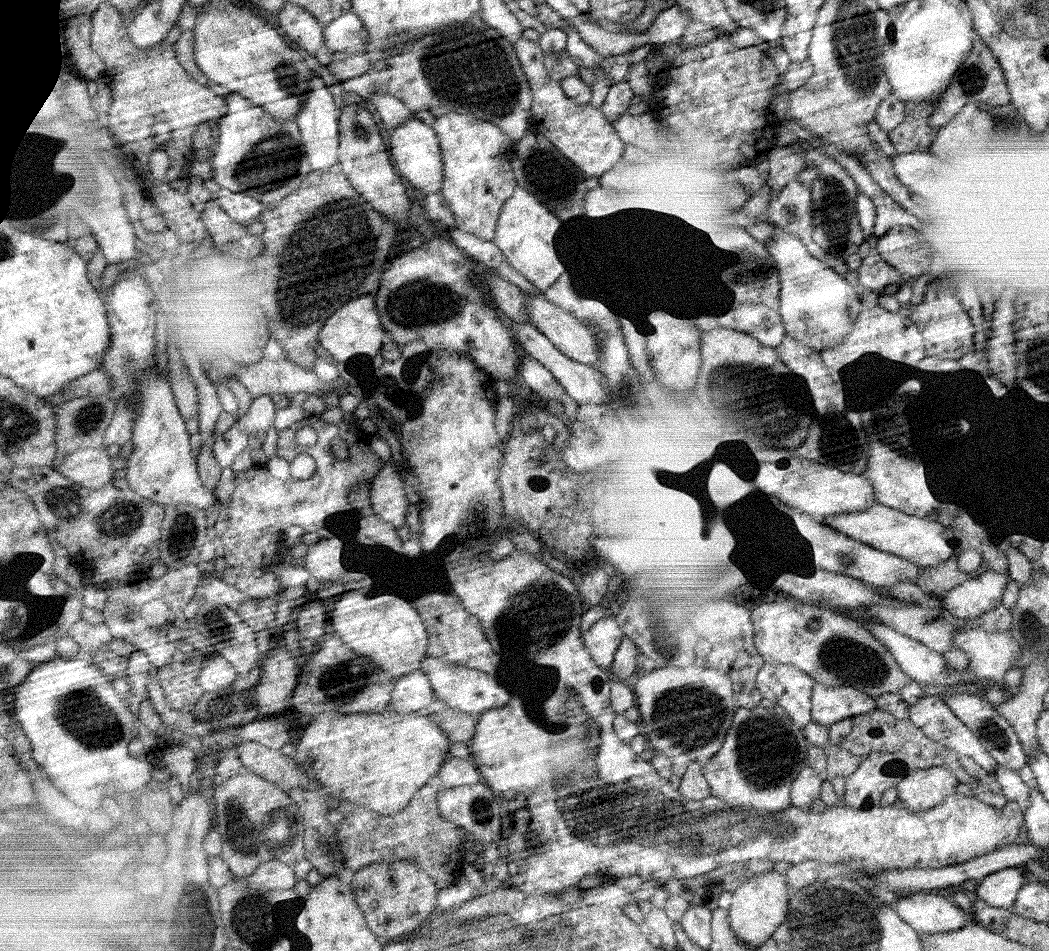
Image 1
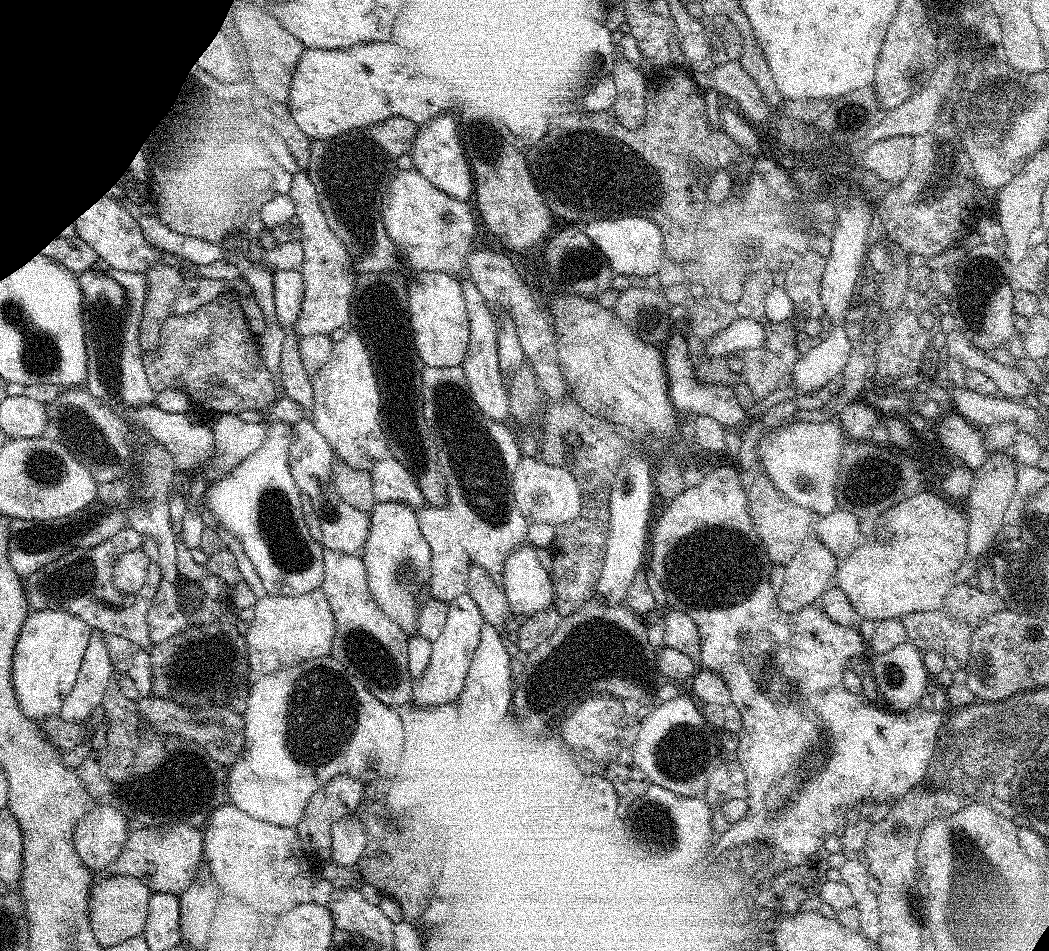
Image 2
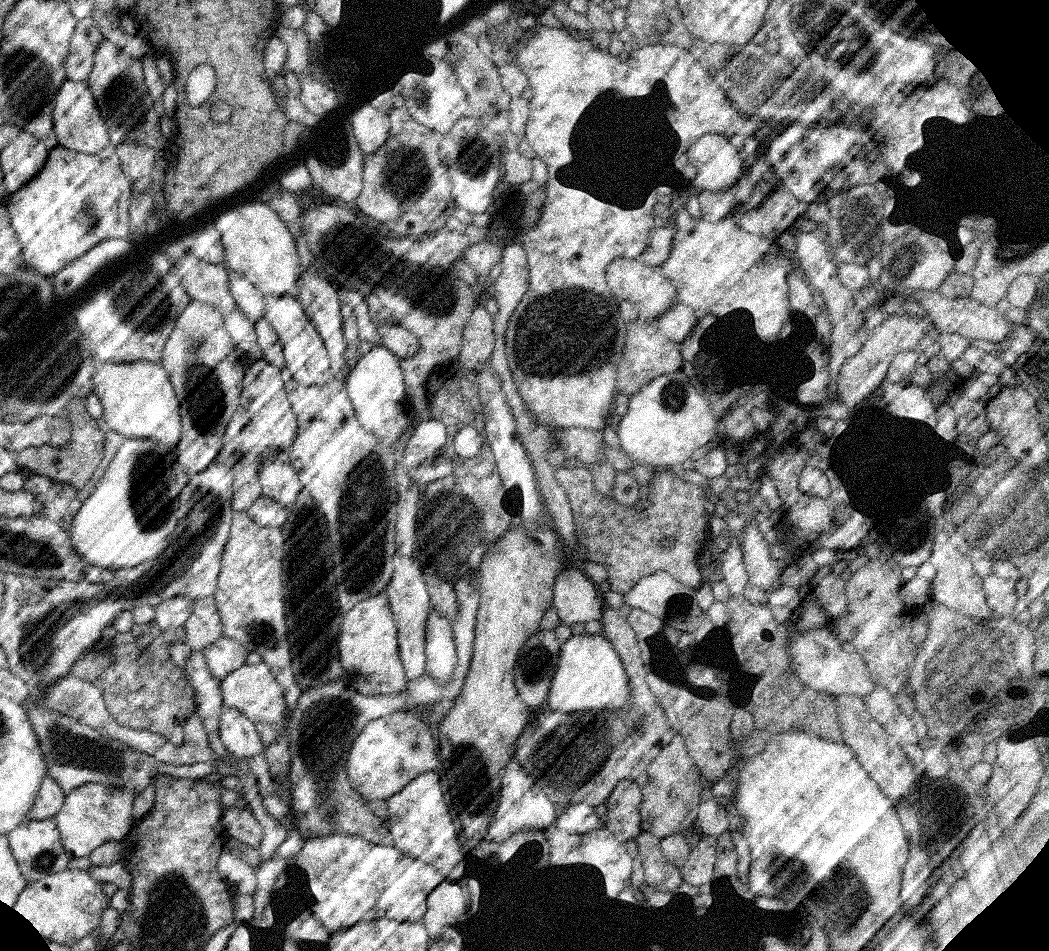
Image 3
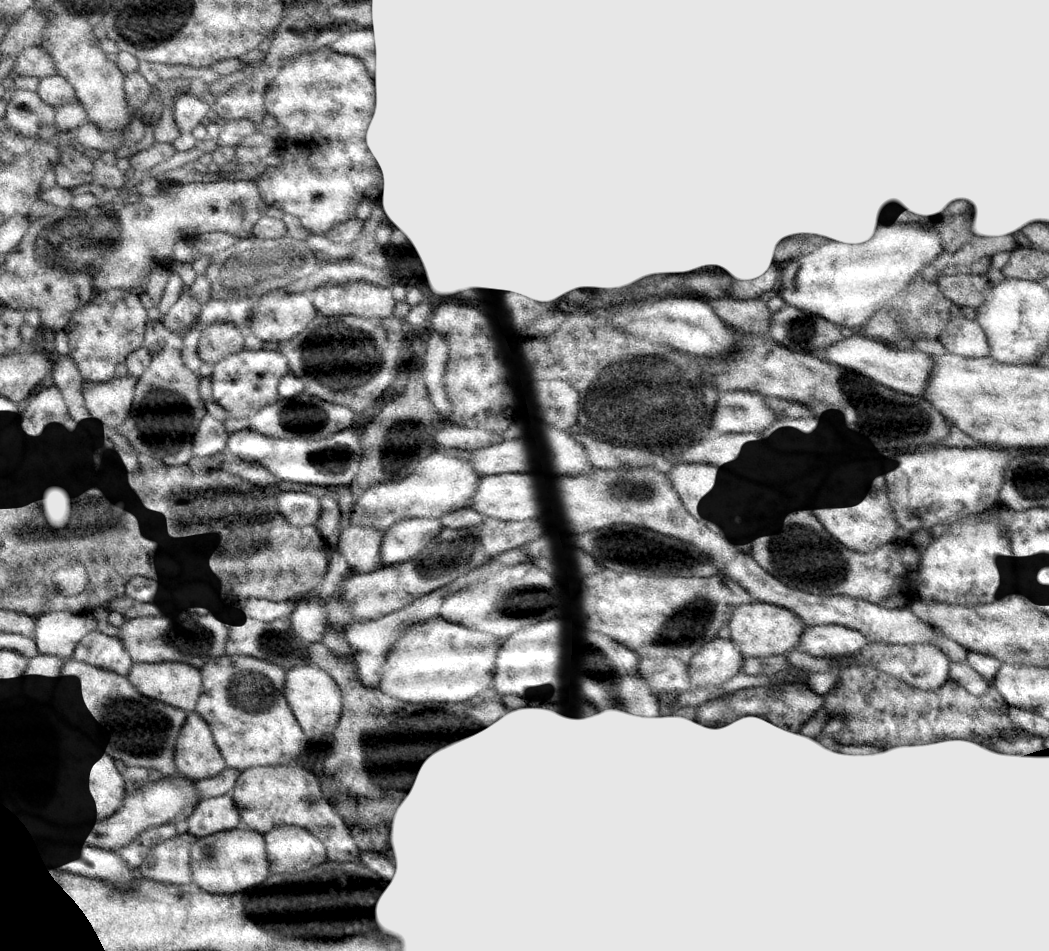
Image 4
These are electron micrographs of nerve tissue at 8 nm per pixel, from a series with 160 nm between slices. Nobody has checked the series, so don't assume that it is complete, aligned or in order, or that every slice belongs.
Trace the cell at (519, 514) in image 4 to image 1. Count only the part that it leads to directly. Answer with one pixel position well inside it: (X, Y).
(813, 489)

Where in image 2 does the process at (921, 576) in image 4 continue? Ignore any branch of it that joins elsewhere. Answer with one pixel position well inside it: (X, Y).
(330, 93)

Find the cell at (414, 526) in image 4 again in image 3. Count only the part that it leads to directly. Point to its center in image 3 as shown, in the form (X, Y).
(250, 300)

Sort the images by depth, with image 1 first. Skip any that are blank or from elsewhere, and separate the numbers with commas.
1, 2, 3, 4

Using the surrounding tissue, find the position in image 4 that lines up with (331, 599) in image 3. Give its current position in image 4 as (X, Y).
(677, 529)

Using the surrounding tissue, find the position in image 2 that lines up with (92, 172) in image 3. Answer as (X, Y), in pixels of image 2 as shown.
(294, 887)

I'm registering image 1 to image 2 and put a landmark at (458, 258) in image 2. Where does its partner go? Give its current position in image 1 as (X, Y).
(473, 214)

